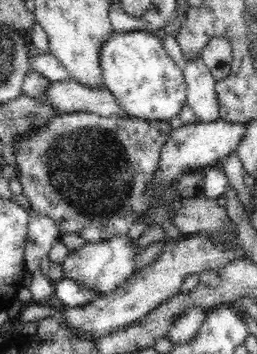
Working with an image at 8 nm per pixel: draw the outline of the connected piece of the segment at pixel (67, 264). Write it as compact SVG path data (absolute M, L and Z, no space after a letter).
M116 235L104 241L84 243L80 249L70 252L61 265L64 277L73 279L88 289L93 289L96 295L108 295L130 279L139 255L136 252L136 241L131 242L126 235Z

